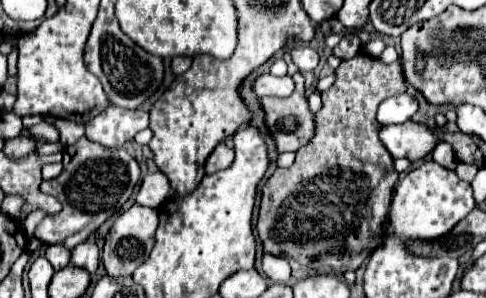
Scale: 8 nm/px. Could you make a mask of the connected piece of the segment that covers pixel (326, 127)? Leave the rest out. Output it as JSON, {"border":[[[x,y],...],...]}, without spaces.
{"border":[[[364,51],[352,59],[342,61],[336,69],[334,85],[322,93],[322,109],[314,115],[314,137],[296,151],[296,161],[292,167],[276,169],[264,183],[258,235],[264,243],[264,251],[288,259],[296,279],[320,273],[332,273],[340,277],[346,271],[356,271],[372,249],[384,245],[390,197],[398,181],[398,171],[394,169],[394,159],[378,139],[380,125],[376,121],[376,109],[386,97],[402,95],[404,91],[406,85],[400,73],[400,63],[384,65]]]}

